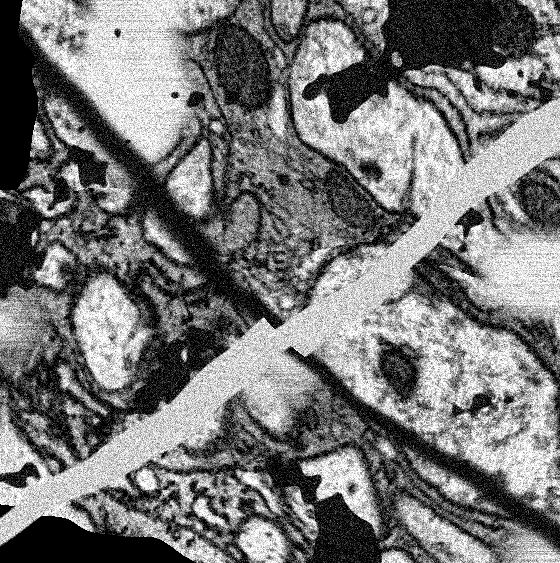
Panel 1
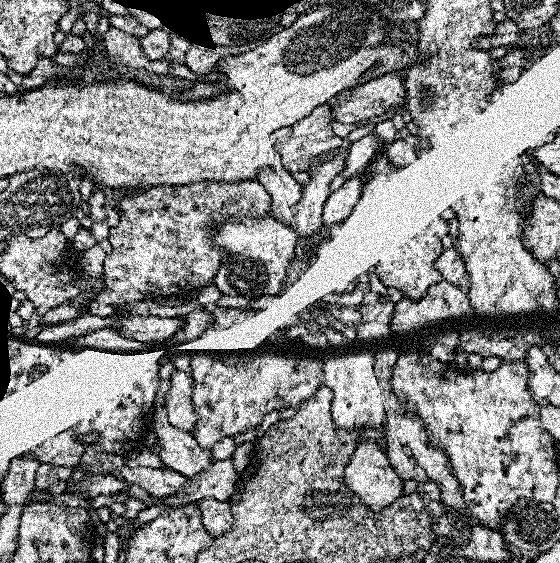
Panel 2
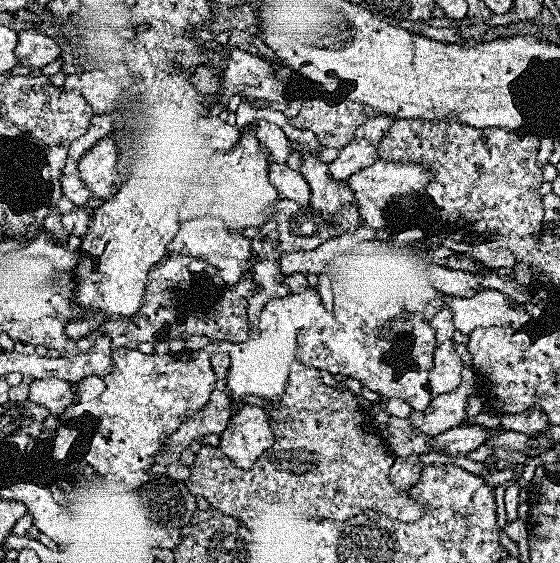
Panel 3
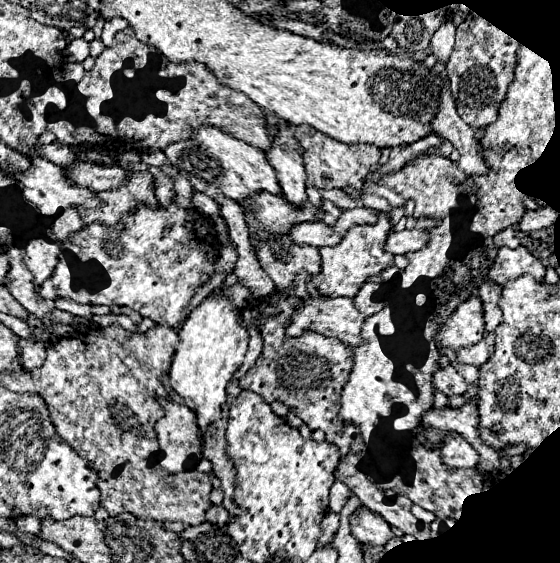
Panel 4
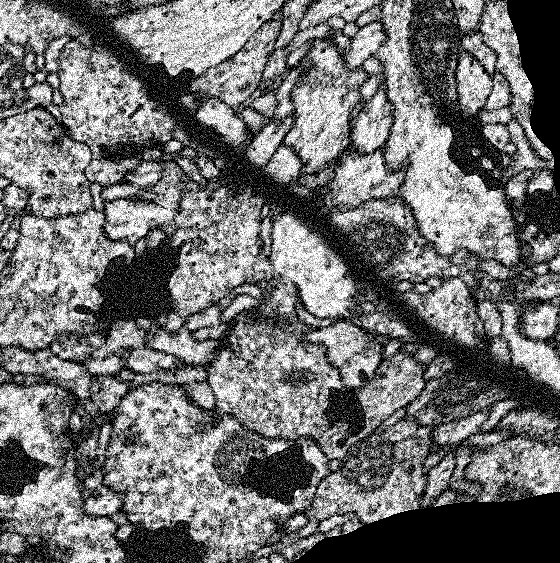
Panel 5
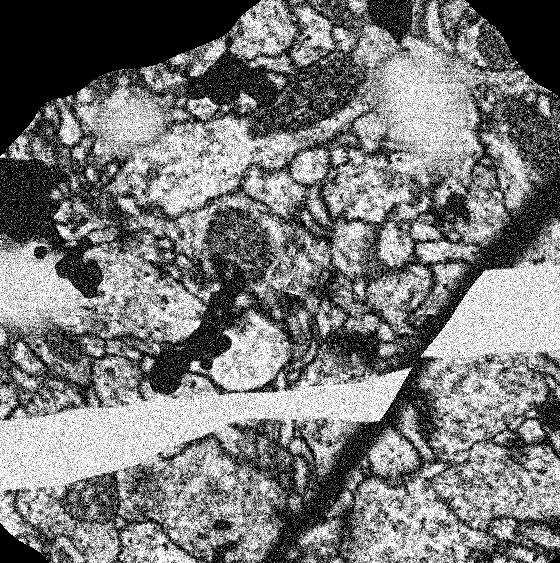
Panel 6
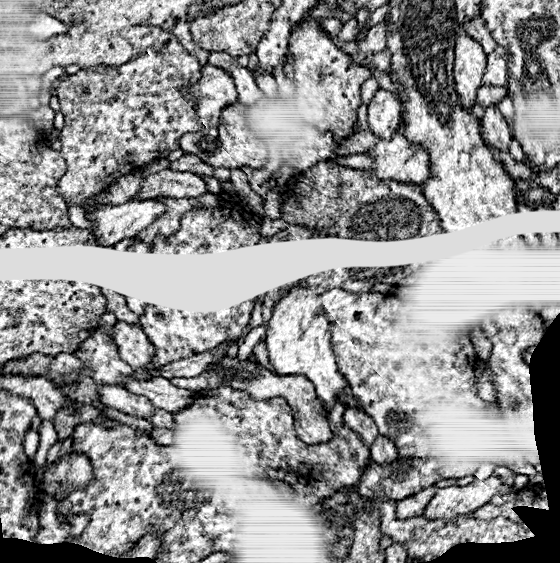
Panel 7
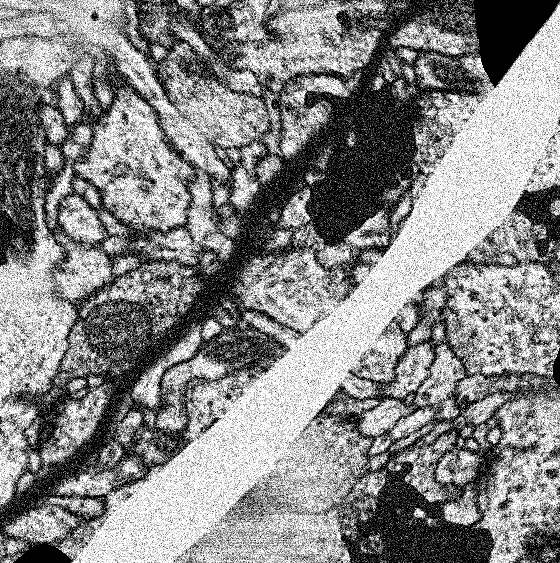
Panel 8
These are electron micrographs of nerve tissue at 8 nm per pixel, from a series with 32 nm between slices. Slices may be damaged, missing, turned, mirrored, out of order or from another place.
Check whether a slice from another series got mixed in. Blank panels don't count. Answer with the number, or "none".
1

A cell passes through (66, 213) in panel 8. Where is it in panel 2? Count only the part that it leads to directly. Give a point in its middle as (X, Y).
(450, 264)

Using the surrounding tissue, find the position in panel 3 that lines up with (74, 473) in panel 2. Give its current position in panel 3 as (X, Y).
(552, 432)

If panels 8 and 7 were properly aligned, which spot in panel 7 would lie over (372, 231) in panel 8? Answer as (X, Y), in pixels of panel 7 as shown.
(122, 227)

